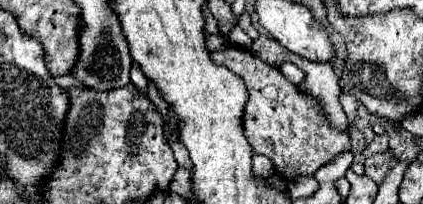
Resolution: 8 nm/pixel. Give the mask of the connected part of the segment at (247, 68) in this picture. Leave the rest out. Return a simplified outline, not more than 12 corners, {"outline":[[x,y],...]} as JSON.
{"outline":[[250,50],[212,52],[244,78],[244,134],[286,180],[350,150],[322,106]]}

